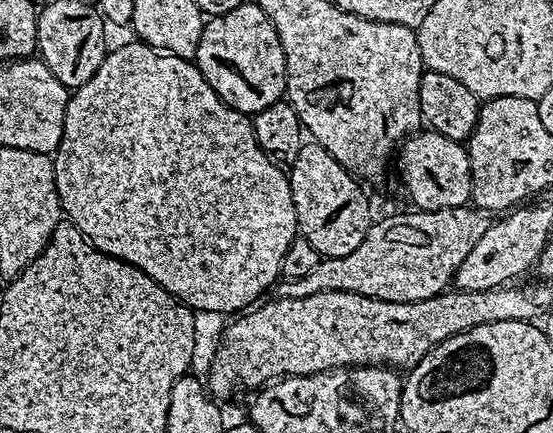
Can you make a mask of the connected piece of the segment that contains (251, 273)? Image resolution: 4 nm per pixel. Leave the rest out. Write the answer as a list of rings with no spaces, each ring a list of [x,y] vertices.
[[[133,42],[126,43],[115,51],[113,48],[97,74],[83,87],[77,88],[71,94],[70,102],[66,104],[64,133],[58,150],[52,155],[56,189],[65,218],[79,227],[87,239],[105,255],[123,259],[125,263],[131,263],[148,273],[168,294],[174,295],[195,312],[211,311],[214,315],[231,314],[230,316],[245,312],[263,298],[261,295],[270,286],[271,290],[279,282],[284,253],[288,253],[288,245],[292,245],[292,241],[299,234],[298,214],[292,201],[287,172],[274,160],[269,159],[264,149],[260,149],[251,116],[242,115],[229,107],[212,89],[212,85],[202,73],[201,66],[178,55],[163,53],[144,42]]]

